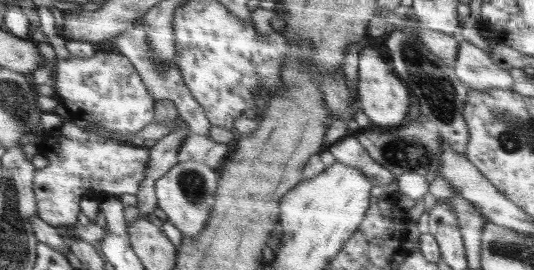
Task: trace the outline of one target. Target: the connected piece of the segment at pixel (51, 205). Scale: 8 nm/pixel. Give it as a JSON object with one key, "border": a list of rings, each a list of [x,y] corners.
{"border":[[[74,121],[62,123],[58,128],[43,133],[41,141],[36,144],[39,154],[46,156],[49,160],[48,166],[38,169],[33,176],[31,184],[34,191],[34,200],[37,216],[44,222],[59,228],[67,224],[75,225],[80,214],[80,200],[92,190],[94,184],[108,184],[108,192],[112,195],[136,194],[139,191],[139,184],[144,180],[145,168],[149,161],[149,145],[133,145],[120,143],[116,140],[106,140],[95,132],[84,130],[76,126]]]}

